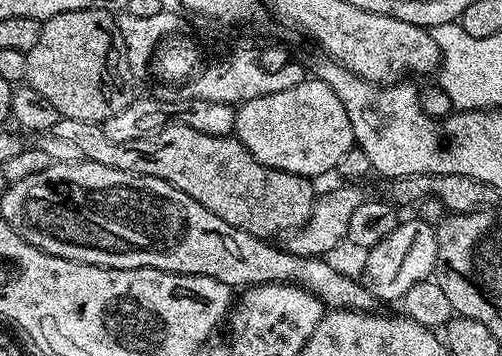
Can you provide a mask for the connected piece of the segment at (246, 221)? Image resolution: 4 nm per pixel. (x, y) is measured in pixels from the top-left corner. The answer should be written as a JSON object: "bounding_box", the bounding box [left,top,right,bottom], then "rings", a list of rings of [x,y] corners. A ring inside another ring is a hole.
{"bounding_box":[52,116,316,238],"rings":[[[67,116],[58,119],[52,134],[56,138],[67,140],[69,144],[80,146],[82,157],[100,166],[112,166],[112,170],[128,170],[141,176],[155,176],[176,186],[176,190],[184,190],[184,194],[188,194],[188,198],[196,198],[196,202],[200,202],[204,210],[212,210],[212,214],[216,214],[216,218],[224,218],[228,226],[236,226],[253,236],[278,238],[274,236],[281,237],[293,232],[295,228],[303,228],[314,209],[316,191],[314,192],[310,185],[313,183],[307,177],[265,168],[260,162],[256,162],[256,158],[252,158],[250,151],[233,135],[209,136],[200,134],[200,130],[192,130],[192,126],[187,124],[171,122],[153,134],[144,134],[128,142],[112,142],[112,138],[104,134],[101,123]]]}

